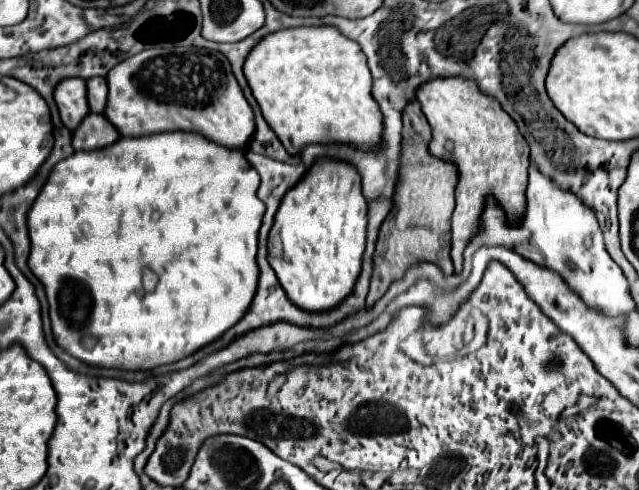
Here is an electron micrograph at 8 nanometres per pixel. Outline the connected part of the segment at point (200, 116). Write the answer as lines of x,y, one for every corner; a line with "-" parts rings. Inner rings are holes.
150,48
116,64
108,76
104,116
122,136
146,136
168,130
196,130
228,148
246,148
254,132
254,114
232,74
226,56
206,48

